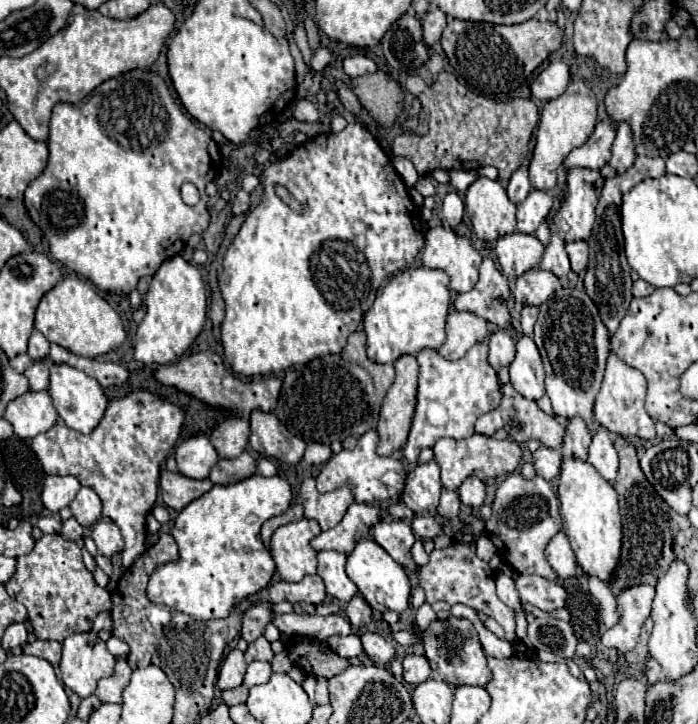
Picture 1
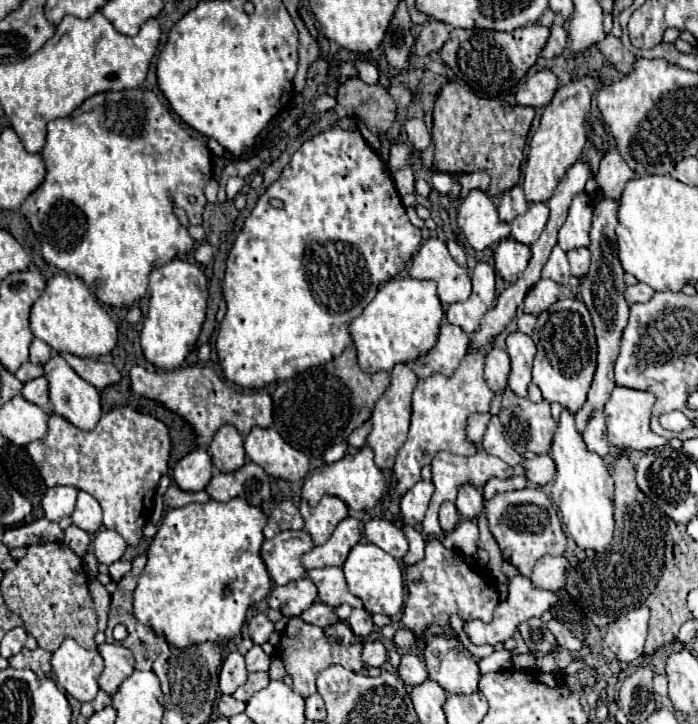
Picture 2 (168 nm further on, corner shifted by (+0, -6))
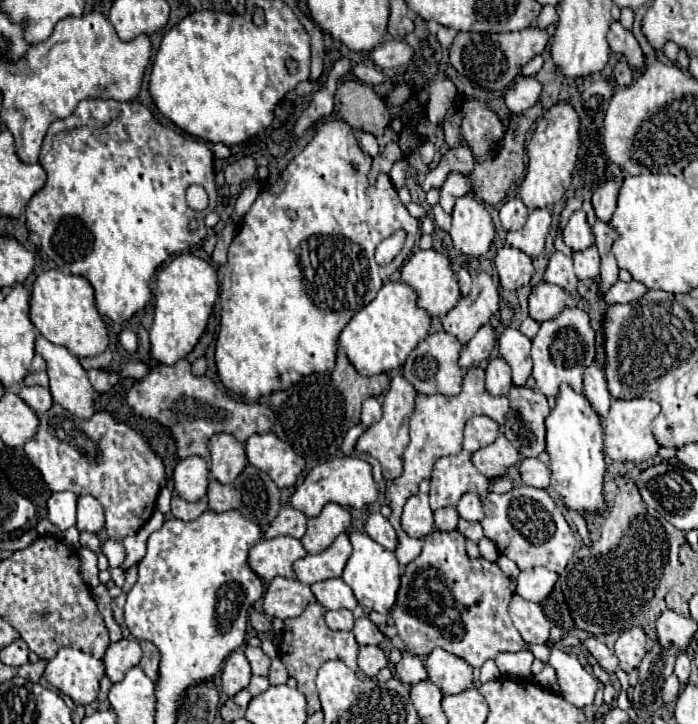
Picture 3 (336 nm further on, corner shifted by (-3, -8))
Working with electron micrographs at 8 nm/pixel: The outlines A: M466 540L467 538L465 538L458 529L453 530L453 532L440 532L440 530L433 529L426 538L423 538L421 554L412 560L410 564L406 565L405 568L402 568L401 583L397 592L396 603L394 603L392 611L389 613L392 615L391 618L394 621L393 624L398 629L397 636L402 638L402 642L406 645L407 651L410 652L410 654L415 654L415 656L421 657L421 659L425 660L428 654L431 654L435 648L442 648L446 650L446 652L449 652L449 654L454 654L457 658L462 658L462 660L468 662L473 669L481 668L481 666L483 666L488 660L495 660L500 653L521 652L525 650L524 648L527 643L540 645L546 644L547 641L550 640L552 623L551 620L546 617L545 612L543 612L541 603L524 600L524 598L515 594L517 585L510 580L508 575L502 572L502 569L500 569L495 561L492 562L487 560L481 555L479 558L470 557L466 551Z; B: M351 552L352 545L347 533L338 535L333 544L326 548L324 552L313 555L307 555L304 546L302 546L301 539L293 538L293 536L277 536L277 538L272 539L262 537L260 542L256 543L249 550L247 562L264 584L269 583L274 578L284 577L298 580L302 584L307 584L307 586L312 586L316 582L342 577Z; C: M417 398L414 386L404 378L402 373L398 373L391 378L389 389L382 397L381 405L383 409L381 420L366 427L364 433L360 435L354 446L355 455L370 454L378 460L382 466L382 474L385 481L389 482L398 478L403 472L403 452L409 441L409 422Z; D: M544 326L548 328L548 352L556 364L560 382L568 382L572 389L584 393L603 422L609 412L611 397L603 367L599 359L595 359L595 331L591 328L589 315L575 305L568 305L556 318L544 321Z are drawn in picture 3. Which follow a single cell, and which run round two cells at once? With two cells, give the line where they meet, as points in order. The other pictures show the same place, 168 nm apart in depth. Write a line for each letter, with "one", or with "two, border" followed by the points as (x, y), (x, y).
A: two, border (514, 593), (509, 599), (507, 611), (513, 626), (527, 642)
B: two, border (306, 555), (300, 557), (291, 566), (295, 578)
C: one
D: two, border (594, 358), (582, 372), (583, 392)

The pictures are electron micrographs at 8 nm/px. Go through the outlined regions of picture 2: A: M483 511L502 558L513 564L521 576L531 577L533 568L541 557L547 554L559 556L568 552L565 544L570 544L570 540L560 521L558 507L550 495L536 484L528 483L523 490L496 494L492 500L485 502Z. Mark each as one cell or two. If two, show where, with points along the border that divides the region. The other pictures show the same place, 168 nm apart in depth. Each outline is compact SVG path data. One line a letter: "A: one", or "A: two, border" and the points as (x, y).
A: one

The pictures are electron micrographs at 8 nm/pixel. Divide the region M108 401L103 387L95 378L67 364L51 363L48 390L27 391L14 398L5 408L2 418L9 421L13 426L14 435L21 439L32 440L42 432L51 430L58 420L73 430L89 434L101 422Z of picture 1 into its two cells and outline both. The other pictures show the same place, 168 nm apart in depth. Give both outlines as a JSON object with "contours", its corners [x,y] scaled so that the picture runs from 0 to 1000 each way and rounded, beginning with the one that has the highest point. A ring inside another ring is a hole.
{"contours":[[[[73,501],[69,541],[82,566],[85,580],[117,599],[128,599],[136,594],[150,573],[156,554],[148,535],[136,522],[96,503]]],[[[69,539],[39,540],[20,550],[3,577],[19,588],[20,601],[40,608],[73,594],[85,580]]]]}

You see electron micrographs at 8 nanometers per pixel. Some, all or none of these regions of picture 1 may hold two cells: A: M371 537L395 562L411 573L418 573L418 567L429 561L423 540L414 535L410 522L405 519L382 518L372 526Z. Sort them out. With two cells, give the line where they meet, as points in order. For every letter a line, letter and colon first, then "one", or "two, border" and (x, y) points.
A: two, border (417, 538), (410, 546), (409, 551), (410, 558), (417, 567)

